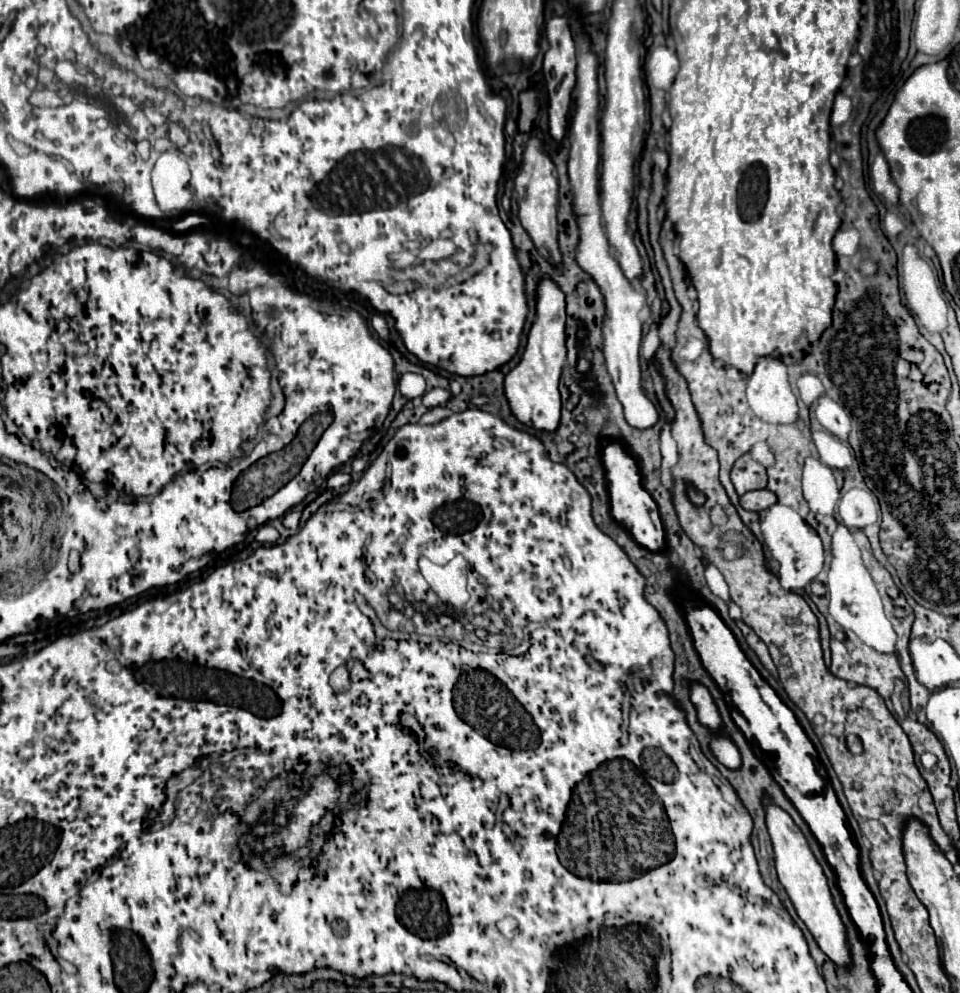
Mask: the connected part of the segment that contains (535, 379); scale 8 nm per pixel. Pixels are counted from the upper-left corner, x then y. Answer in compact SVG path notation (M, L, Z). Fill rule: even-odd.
M543 278L537 286L537 318L527 334L527 346L521 362L505 376L505 396L513 416L535 430L555 432L561 422L559 378L565 364L565 294L551 280Z

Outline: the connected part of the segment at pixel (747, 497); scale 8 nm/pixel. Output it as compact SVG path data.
M767 488L745 492L745 494L739 498L739 504L741 504L745 510L753 510L753 512L767 510L767 506L773 506L775 502L777 502L775 494L771 494L771 490L767 490Z

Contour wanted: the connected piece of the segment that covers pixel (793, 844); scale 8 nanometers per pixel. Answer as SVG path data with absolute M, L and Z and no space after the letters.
M767 802L767 828L769 828L771 840L773 840L779 882L785 888L787 896L791 898L797 916L805 922L805 926L813 934L817 946L825 952L825 956L835 966L851 968L853 962L851 962L851 952L849 952L849 944L847 944L845 924L833 902L833 894L829 890L827 876L825 876L821 864L817 862L817 858L813 856L813 852L807 844L807 838L803 836L799 826L791 820L791 816L787 812L779 810L779 806L771 806L771 802Z

